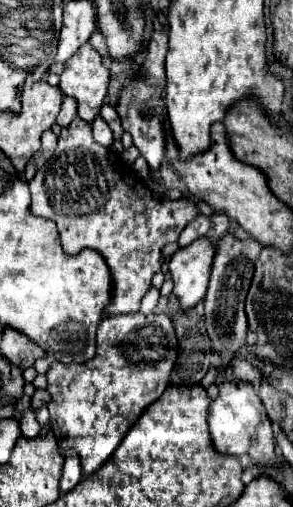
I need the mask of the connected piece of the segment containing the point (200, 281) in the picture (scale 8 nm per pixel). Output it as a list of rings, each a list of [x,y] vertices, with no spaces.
[[[194,240],[194,244],[180,248],[170,258],[168,268],[170,268],[172,280],[174,280],[174,294],[180,298],[182,308],[194,308],[206,296],[212,258],[214,258],[214,244],[210,244],[210,240]]]

